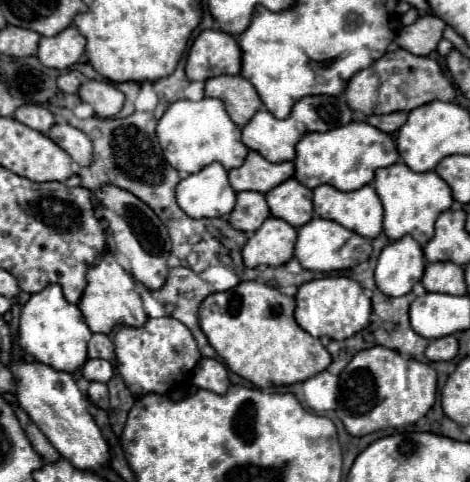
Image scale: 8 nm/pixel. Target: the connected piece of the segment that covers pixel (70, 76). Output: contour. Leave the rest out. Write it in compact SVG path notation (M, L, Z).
M69 71L69 73L63 73L57 77L57 85L63 93L77 93L79 85L85 81L87 81L87 77L81 71Z

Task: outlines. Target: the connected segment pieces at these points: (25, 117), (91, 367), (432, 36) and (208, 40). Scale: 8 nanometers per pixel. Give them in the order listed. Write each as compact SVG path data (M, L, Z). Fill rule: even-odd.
M21 105L15 109L13 115L19 123L39 131L39 133L47 133L49 127L55 123L55 117L41 105Z
M89 359L83 367L81 367L81 375L87 381L101 381L107 383L113 377L113 365L107 359Z
M423 15L413 25L401 27L395 41L399 47L407 49L409 53L429 55L431 51L435 51L437 43L441 41L443 29L445 29L443 19L435 15Z
M207 29L193 41L187 55L189 81L207 81L219 73L241 73L241 47L233 35Z

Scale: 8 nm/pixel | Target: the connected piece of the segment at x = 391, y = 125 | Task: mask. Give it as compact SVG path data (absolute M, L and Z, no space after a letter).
M387 113L387 115L369 115L367 123L373 127L385 131L385 133L395 133L403 121L407 121L407 113Z

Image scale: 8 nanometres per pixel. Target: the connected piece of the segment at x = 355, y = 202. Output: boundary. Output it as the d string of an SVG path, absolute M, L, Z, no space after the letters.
M319 185L317 189L313 189L313 205L315 205L315 213L319 217L337 221L343 227L347 227L367 239L375 239L383 231L383 205L371 185L365 185L365 187L351 191L351 193L339 191L331 185Z

